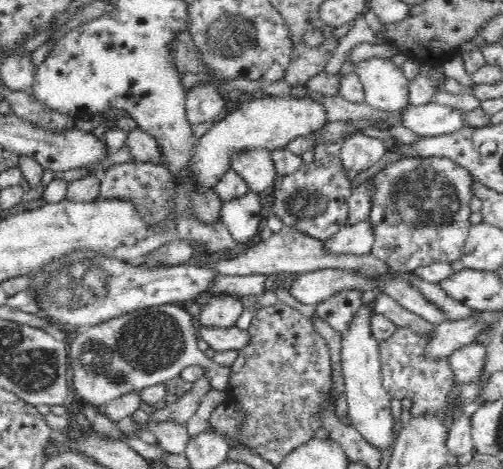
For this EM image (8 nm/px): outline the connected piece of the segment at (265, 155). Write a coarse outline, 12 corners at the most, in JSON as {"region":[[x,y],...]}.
{"region":[[271,151],[233,153],[231,167],[251,192],[263,192],[278,175]]}

